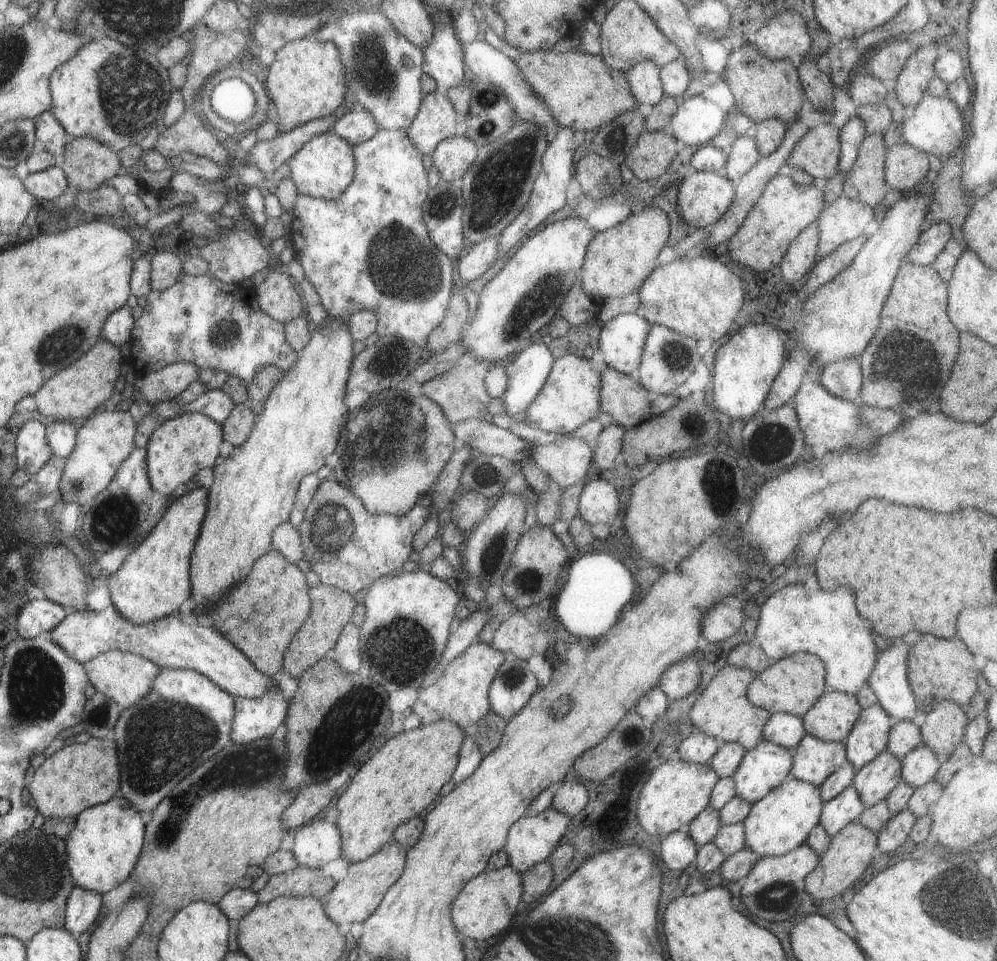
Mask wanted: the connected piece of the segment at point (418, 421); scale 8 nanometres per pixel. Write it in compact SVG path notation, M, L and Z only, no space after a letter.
M399 386L386 389L377 396L372 396L372 400L354 416L346 418L338 446L334 450L340 463L332 469L332 476L337 476L337 481L360 498L366 510L373 515L402 515L417 504L416 499L421 494L430 492L440 472L455 453L455 436L451 426L438 404L423 394L411 397Z

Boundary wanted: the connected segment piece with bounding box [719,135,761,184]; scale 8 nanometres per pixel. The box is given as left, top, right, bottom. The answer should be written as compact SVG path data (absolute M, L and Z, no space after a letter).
M740 135L732 144L726 164L719 173L734 184L748 172L748 169L761 157L754 137Z

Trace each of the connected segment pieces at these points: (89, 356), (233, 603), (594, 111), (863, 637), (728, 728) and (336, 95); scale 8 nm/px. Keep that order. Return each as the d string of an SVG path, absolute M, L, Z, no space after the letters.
M102 338L98 339L98 342L86 354L77 358L70 366L63 368L56 376L49 378L44 386L33 394L36 401L35 410L44 416L54 418L55 421L70 421L74 418L87 419L96 409L109 406L109 399L114 394L114 384L120 374L122 362L122 353L115 344Z
M270 549L256 560L250 576L226 594L226 600L218 608L207 607L204 612L214 620L218 632L244 652L260 672L272 677L280 670L282 654L305 621L308 610L310 601L304 572Z
M548 49L523 52L515 63L533 91L551 110L560 127L566 126L566 128L574 128L574 130L591 131L616 119L618 115L641 109L631 93L625 73L606 66L602 55L589 55L577 49L567 52L554 52Z
M786 585L762 605L754 638L749 642L761 648L775 661L797 652L818 656L825 666L825 684L835 691L855 695L867 683L879 652L874 648L872 630L856 610L852 588L836 588L832 592L804 592L804 586Z
M727 664L721 668L691 706L689 714L693 726L704 734L722 739L725 743L734 741L741 744L746 751L754 748L763 740L763 726L771 715L769 710L754 706L747 699L748 685L756 675L753 670L734 665Z
M303 36L285 44L277 50L275 59L269 64L264 80L265 90L268 92L272 102L276 105L278 112L277 128L280 132L292 130L297 126L306 124L308 121L330 116L344 102L347 94L347 82L344 80L344 66L338 58L339 52L331 42L318 42L312 36Z

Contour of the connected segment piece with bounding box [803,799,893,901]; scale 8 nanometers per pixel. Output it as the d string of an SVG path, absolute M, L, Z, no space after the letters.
M882 799L866 807L856 821L849 822L840 832L831 837L828 850L820 857L818 866L803 880L805 891L816 900L828 901L839 898L852 888L866 872L870 863L881 855L877 847L877 836L892 815L887 800Z

